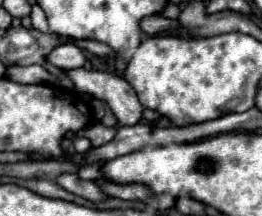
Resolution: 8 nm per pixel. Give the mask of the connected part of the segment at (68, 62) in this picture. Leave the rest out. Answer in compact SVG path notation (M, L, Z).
M66 43L66 45L60 45L60 47L54 47L50 53L48 53L48 63L52 63L54 67L62 69L62 71L70 71L70 69L78 69L84 65L84 53L82 49L78 49L76 45L72 43Z

